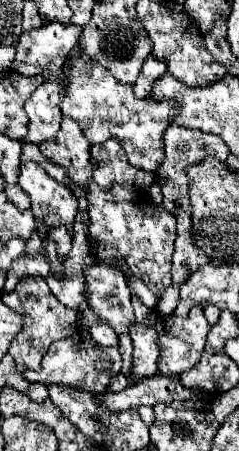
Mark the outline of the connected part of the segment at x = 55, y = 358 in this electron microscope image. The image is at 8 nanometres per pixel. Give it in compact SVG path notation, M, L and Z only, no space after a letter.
M79 329L67 339L61 339L49 347L49 353L43 359L43 369L37 371L25 371L27 381L41 381L45 385L57 383L57 385L67 385L67 387L77 387L89 393L101 393L105 391L113 377L121 373L121 353L117 347L101 347L91 339L89 331Z

